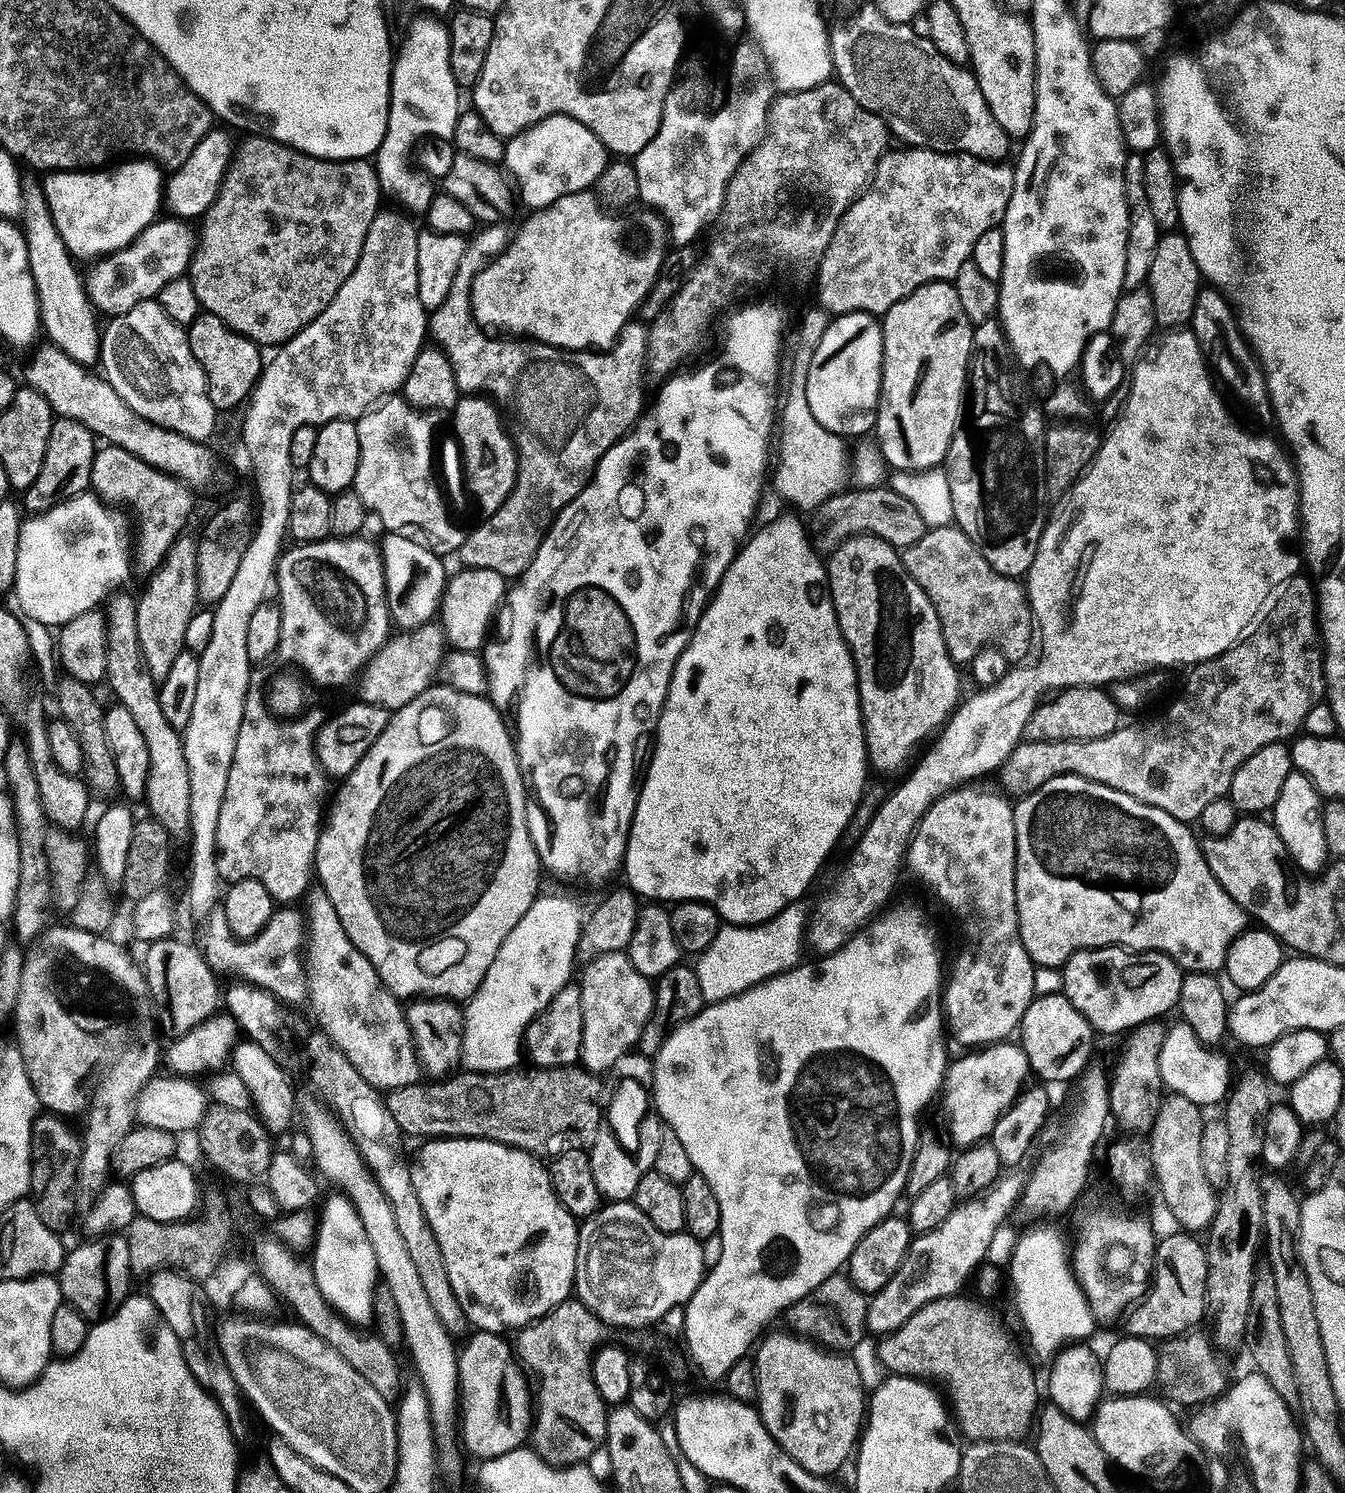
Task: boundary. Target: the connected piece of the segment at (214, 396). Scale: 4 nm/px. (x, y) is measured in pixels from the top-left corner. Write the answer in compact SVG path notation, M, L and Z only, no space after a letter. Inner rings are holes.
M201 314L191 328L187 329L187 334L190 350L194 350L194 358L198 358L208 379L210 402L214 402L217 413L232 412L235 408L243 409L252 399L265 370L266 357L264 358L265 353L260 345L230 330L230 326L222 322L222 318L207 314Z

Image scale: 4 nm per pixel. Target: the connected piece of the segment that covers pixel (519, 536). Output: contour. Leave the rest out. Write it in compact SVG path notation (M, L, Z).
M499 222L481 227L468 240L468 249L462 258L458 278L454 278L454 290L450 290L450 298L442 302L438 311L431 313L430 336L435 347L441 348L453 364L454 378L457 379L461 393L487 394L499 401L505 409L508 407L516 419L516 449L524 454L528 448L528 457L525 455L520 461L517 485L509 500L492 519L481 523L481 528L473 536L471 533L465 539L458 553L458 560L464 563L461 565L465 569L494 570L494 574L502 574L505 580L512 582L523 576L524 571L534 562L554 522L562 510L566 510L566 506L570 506L570 502L574 502L574 498L586 490L604 455L623 436L627 436L645 415L644 376L648 367L648 328L640 322L628 324L616 347L603 354L595 351L567 353L553 348L551 344L521 342L516 338L497 338L489 334L481 328L472 313L472 287L478 273L501 256L509 243L510 232Z

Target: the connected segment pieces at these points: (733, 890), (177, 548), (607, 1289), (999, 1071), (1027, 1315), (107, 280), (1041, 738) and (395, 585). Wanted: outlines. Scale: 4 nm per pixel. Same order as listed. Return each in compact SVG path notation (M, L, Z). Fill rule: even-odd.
M784 516L758 532L741 547L726 578L709 599L690 646L686 646L682 658L678 658L660 723L656 725L654 733L656 753L652 756L648 777L645 780L643 777L638 792L636 817L622 869L622 876L628 879L627 887L637 897L648 902L663 902L668 906L696 900L699 904L710 905L725 925L738 928L773 920L779 912L800 902L811 890L816 875L823 870L824 863L839 846L844 832L846 836L851 829L860 803L866 798L864 787L868 784L870 773L856 663L840 629L832 591L828 588L828 570L822 563L821 553L813 548L805 521L803 524L792 516Z
M185 534L177 540L170 554L164 559L160 571L151 577L144 597L139 597L136 606L138 618L138 642L142 646L144 665L157 682L163 682L170 674L171 667L178 656L186 651L184 643L188 640L188 631L192 628L192 619L196 608L201 607L198 594L198 554L197 541Z
M612 1202L581 1223L575 1293L579 1303L597 1320L626 1330L659 1325L673 1312L696 1299L704 1277L704 1245L687 1233L662 1234L634 1202Z
M1001 1042L964 1055L968 1056L961 1060L953 1059L949 1063L948 1077L944 1080L942 1089L944 1112L952 1123L951 1143L960 1150L973 1148L975 1144L991 1137L1005 1112L1025 1091L1024 1079L1030 1076L1024 1049L1016 1042Z
M1040 1226L1029 1227L1032 1229L1012 1252L1012 1288L1016 1291L1016 1312L1028 1331L1028 1340L1033 1350L1048 1362L1059 1356L1066 1346L1091 1341L1098 1321L1072 1271L1069 1241L1067 1244L1056 1228L1036 1227Z
M175 218L167 219L157 220L130 247L113 256L105 257L101 264L93 267L95 269L90 274L87 273L85 288L88 290L88 297L92 301L93 307L99 313L104 312L110 318L129 313L130 310L134 310L135 306L155 301L170 282L181 280L189 273L198 247L197 233L193 225L187 221Z
M1070 688L1045 699L1030 718L1027 739L1031 742L1097 740L1114 734L1122 726L1122 709L1115 695L1104 688Z
M388 534L385 537L385 540L382 540L382 551L384 554L384 577L388 590L388 609L392 615L393 625L401 633L413 634L422 628L429 627L439 617L440 605L444 603L444 591L448 588L450 572L444 569L445 561L423 543L415 544L414 541L407 540L407 535L404 534Z

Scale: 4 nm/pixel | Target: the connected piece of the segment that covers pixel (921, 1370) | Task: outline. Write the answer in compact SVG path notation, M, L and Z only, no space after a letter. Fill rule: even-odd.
M963 1295L946 1297L944 1300L930 1302L924 1309L918 1310L916 1314L904 1326L894 1333L885 1335L879 1342L880 1344L880 1360L889 1368L889 1373L892 1376L911 1376L919 1378L925 1382L936 1380L945 1380L948 1383L948 1392L946 1391L947 1399L950 1401L951 1411L954 1413L955 1423L958 1428L961 1428L969 1437L969 1441L977 1440L1015 1440L1017 1442L1025 1439L1024 1435L1033 1431L1034 1425L1038 1420L1038 1413L1041 1411L1042 1403L1040 1404L1040 1390L1042 1394L1042 1384L1036 1381L1036 1372L1020 1357L1020 1352L1016 1349L1016 1344L1012 1341L1010 1333L1004 1329L1004 1324L987 1308L979 1299L964 1300Z

